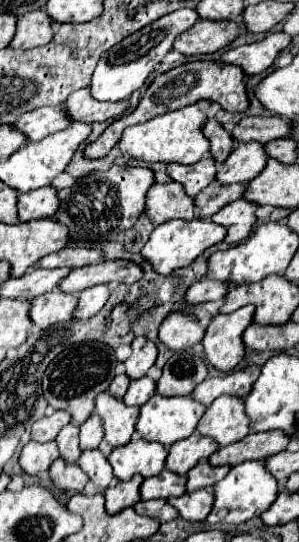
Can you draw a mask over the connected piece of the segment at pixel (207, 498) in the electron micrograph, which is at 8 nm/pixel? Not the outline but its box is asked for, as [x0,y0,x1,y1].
[168,488,214,522]

